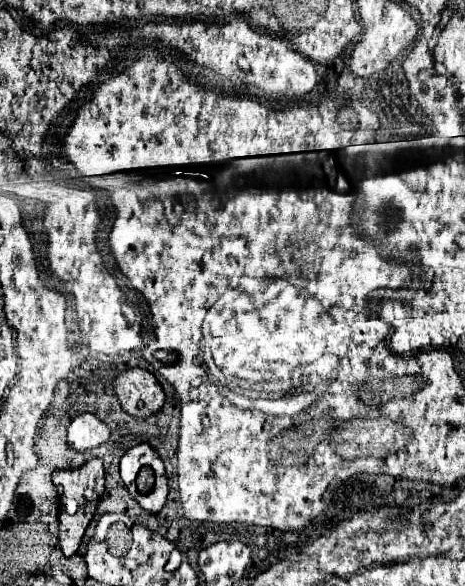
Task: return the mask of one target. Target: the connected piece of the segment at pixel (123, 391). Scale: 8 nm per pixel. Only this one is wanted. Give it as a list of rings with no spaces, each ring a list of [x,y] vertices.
[[[130,368],[116,376],[112,382],[114,394],[130,416],[148,418],[156,414],[164,404],[164,392],[158,380],[142,368]]]

